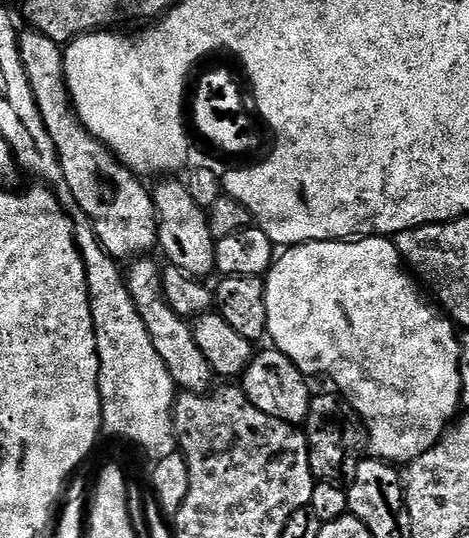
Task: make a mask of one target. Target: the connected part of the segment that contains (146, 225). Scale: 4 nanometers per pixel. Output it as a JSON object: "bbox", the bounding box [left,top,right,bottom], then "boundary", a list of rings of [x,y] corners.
{"bbox":[19,29,158,261],"boundary":[[[25,29],[20,32],[19,42],[21,44],[21,60],[23,61],[23,69],[27,73],[27,77],[31,81],[31,89],[33,90],[33,96],[35,101],[39,105],[39,113],[43,117],[43,125],[47,125],[47,133],[51,133],[51,141],[55,141],[55,149],[57,150],[57,156],[59,157],[59,165],[63,165],[63,177],[67,181],[67,185],[71,185],[71,193],[75,193],[75,201],[83,209],[83,213],[87,213],[87,217],[91,217],[91,225],[95,229],[95,233],[99,237],[99,241],[103,245],[103,249],[107,249],[107,253],[112,255],[114,259],[118,261],[129,261],[134,257],[144,256],[146,253],[158,246],[157,241],[157,206],[153,203],[153,192],[147,186],[144,187],[142,180],[138,176],[134,175],[129,168],[124,167],[123,164],[117,158],[110,153],[107,147],[104,147],[92,133],[90,133],[81,122],[77,119],[77,113],[73,109],[73,102],[69,100],[69,90],[65,84],[65,56],[63,54],[62,44],[51,41],[51,37],[47,37],[43,33],[32,29]]]}

